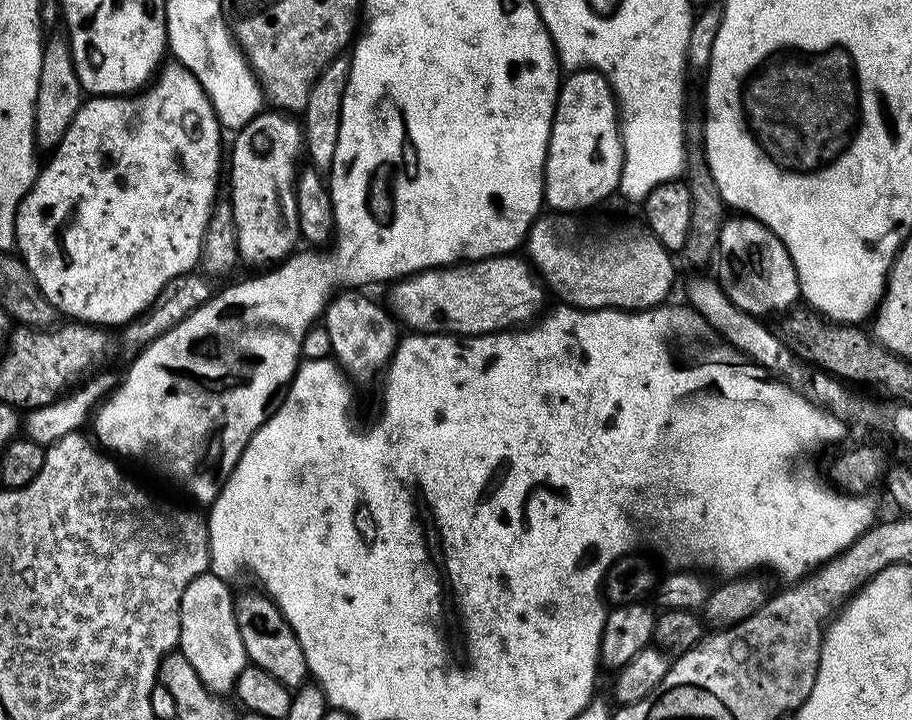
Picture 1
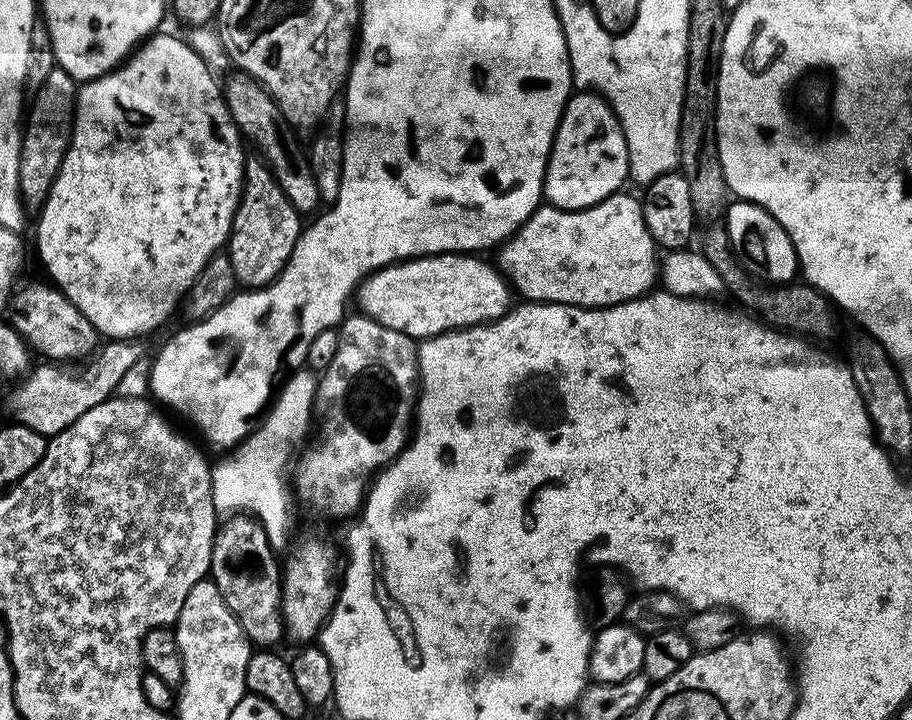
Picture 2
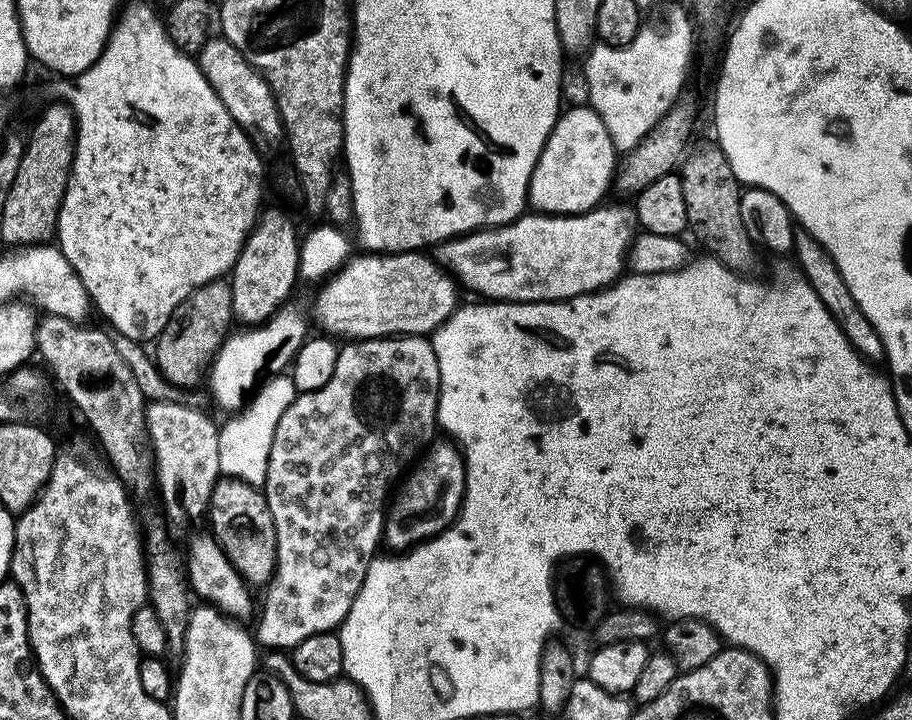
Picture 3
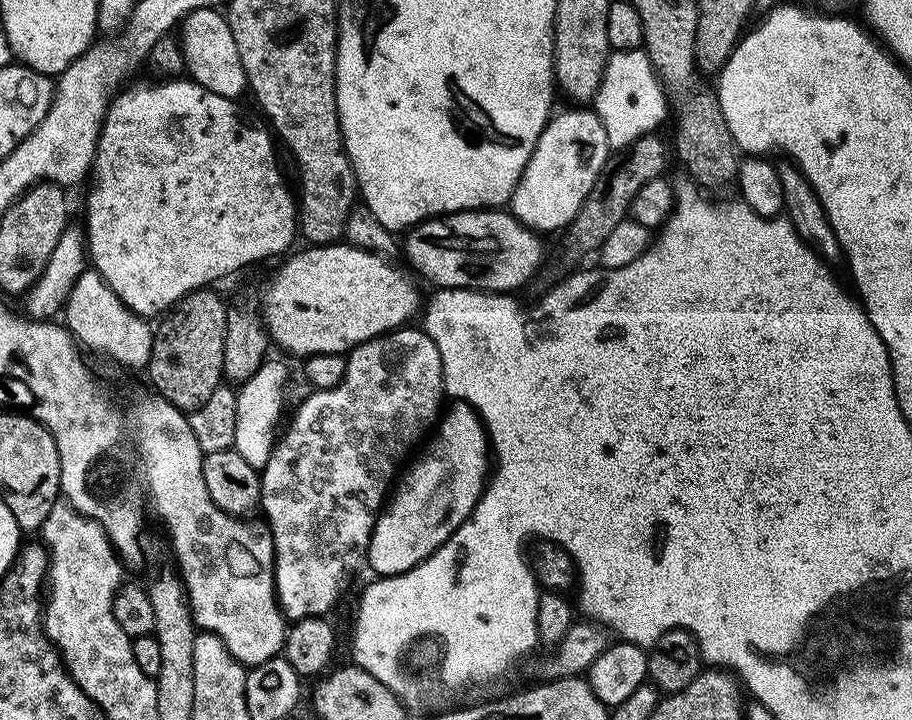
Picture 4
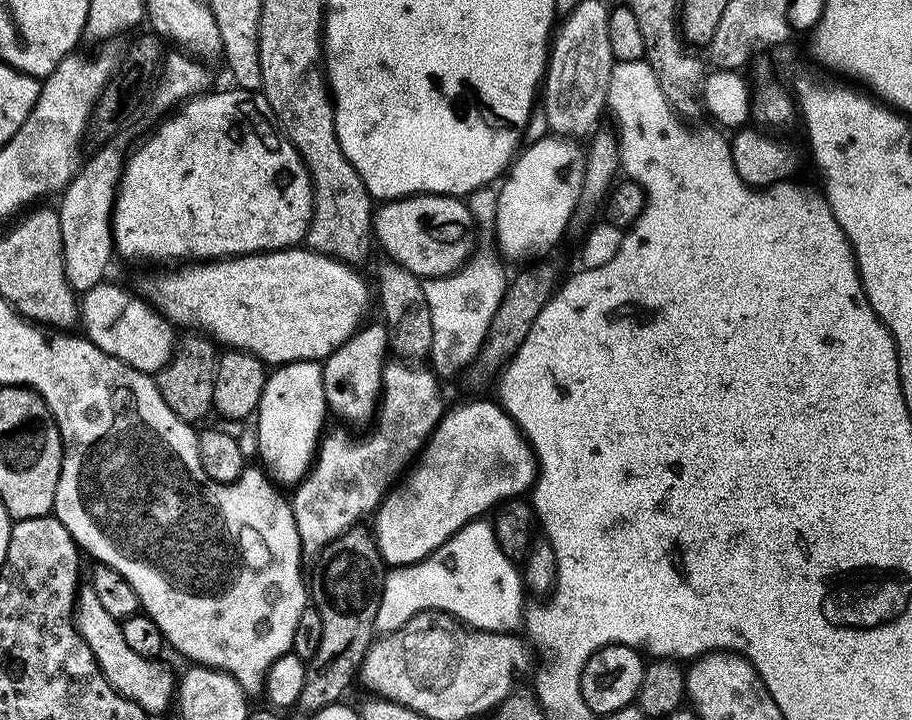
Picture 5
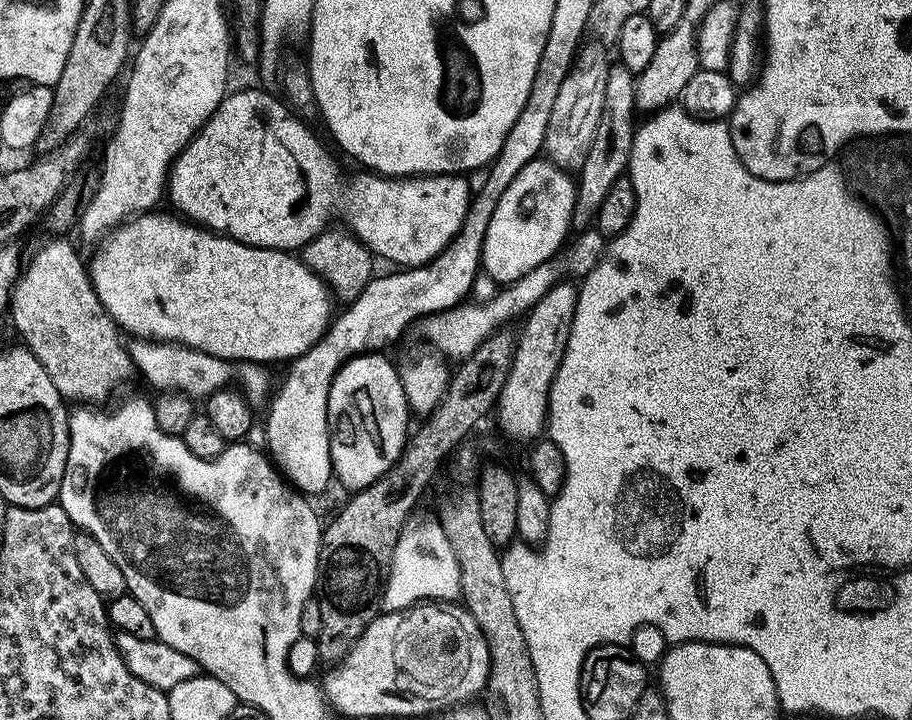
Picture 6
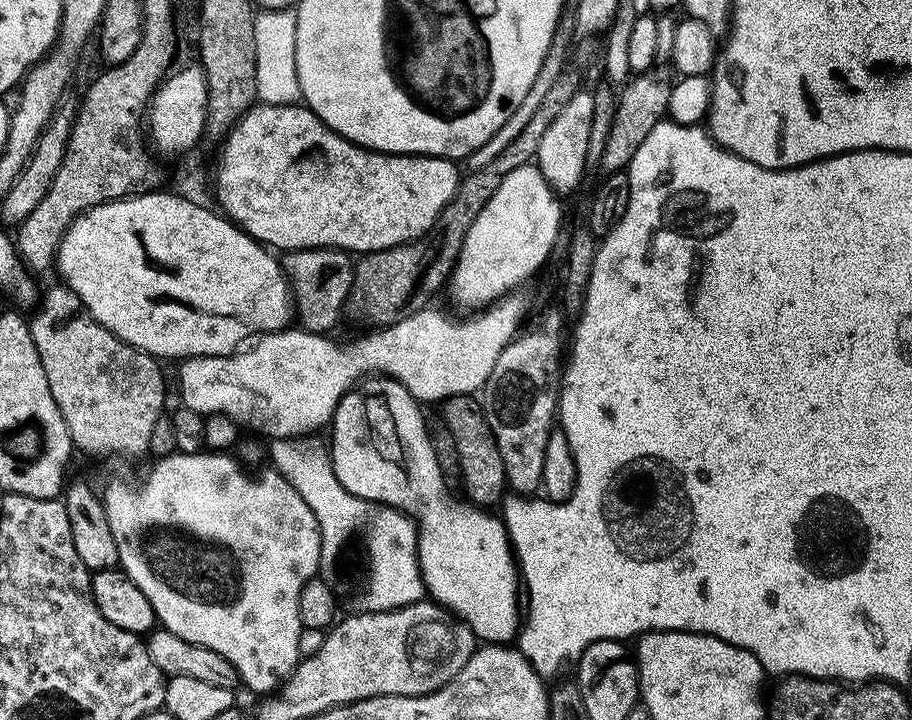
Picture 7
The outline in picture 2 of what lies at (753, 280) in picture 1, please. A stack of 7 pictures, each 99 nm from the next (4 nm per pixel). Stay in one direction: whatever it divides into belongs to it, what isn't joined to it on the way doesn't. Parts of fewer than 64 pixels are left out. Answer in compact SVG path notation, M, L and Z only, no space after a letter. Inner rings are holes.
M739 198L731 202L732 205L729 203L723 209L722 223L728 232L733 252L741 261L747 262L748 271L759 277L761 281L772 284L795 281L800 259L796 256L794 242L790 242L790 234L786 234L782 222L778 222L778 218L774 218L774 214L770 214L770 210L766 210L760 204Z

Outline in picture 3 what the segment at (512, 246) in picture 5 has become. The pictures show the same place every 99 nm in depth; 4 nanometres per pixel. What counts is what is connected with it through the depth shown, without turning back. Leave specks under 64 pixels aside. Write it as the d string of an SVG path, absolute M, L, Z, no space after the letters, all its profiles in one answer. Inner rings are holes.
M590 106L561 111L556 125L544 143L542 154L534 166L534 174L528 187L528 204L537 213L557 216L574 216L577 212L591 212L605 199L608 188L613 187L614 173L618 159L617 145L613 144L602 118Z

